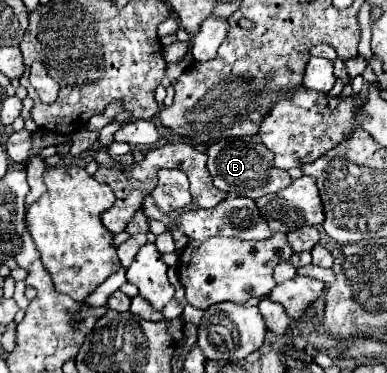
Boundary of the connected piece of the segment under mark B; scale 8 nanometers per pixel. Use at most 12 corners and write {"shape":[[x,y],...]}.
{"shape":[[258,138],[208,148],[218,190],[258,200],[292,184]]}

